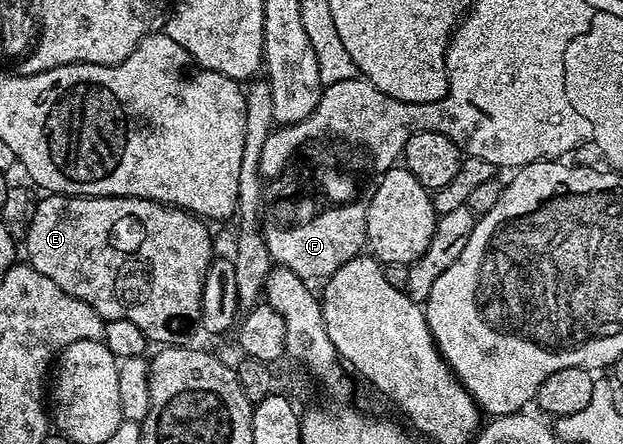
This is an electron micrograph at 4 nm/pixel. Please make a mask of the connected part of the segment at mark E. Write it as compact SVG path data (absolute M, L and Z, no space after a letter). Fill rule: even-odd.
M49 194L38 201L31 228L23 239L23 254L47 280L55 280L63 292L91 304L106 320L131 320L150 343L177 344L201 321L203 284L213 263L213 238L197 215L146 198L86 198Z

